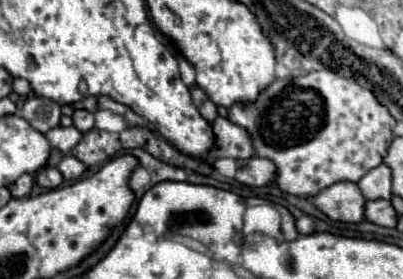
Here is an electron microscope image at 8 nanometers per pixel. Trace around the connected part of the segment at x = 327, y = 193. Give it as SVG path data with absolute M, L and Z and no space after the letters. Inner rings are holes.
M339 182L323 188L313 198L313 204L327 214L331 220L339 222L361 222L365 198L355 182Z

